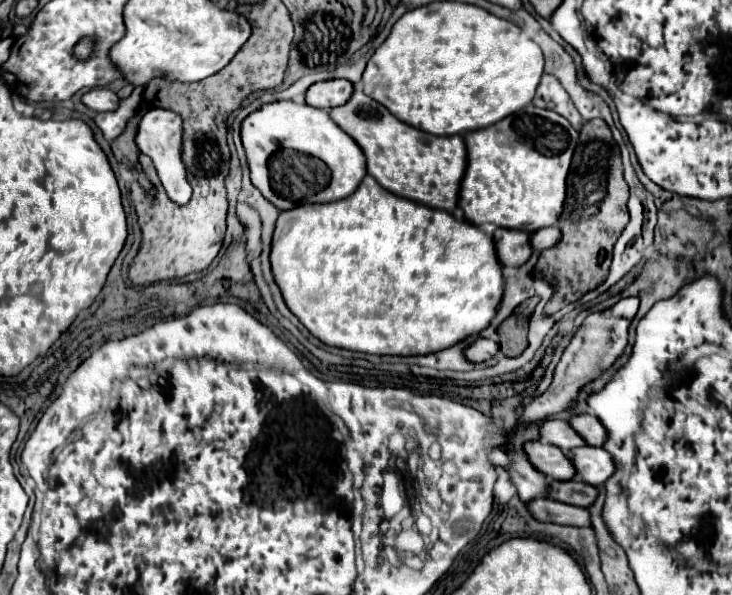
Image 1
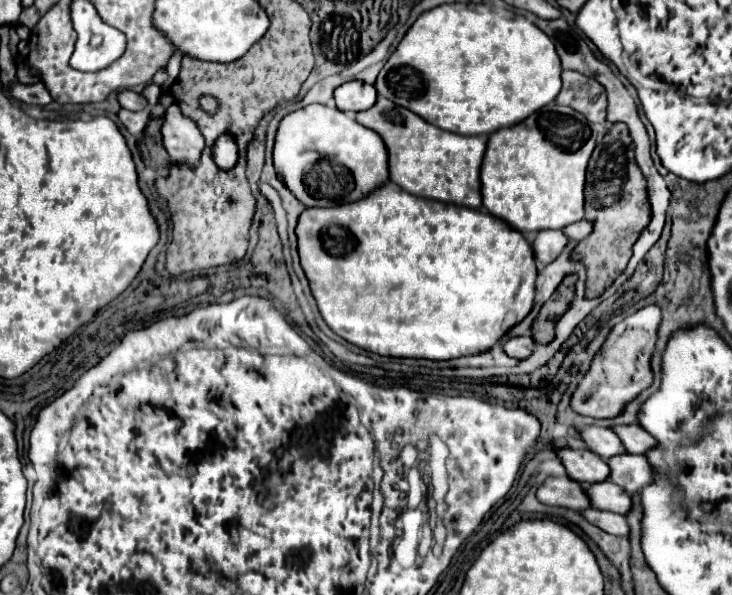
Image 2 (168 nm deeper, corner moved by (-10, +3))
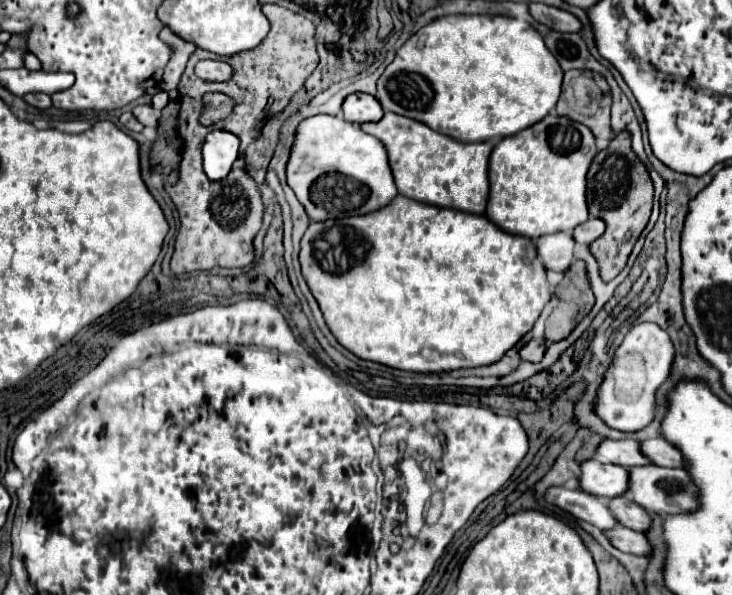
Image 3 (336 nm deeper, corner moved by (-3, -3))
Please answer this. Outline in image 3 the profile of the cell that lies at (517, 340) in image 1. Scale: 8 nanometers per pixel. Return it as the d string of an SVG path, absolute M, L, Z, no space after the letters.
M573 262L569 266L555 290L555 296L559 298L559 304L553 308L551 316L545 322L545 342L549 344L567 338L595 302L583 262Z

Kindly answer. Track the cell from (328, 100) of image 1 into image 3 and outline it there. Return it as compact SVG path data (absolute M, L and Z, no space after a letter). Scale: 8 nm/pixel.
M355 92L343 100L343 116L345 120L357 122L357 124L377 122L383 116L383 108L375 96Z

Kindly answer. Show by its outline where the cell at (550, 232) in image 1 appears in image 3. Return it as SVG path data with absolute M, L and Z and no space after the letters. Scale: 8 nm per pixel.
M589 218L587 222L583 222L581 226L577 226L573 230L573 240L579 242L579 244L591 244L603 232L605 232L605 222L599 220L599 218Z

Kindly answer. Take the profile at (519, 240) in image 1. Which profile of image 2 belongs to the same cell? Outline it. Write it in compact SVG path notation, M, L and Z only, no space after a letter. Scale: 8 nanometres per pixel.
M542 230L536 234L532 248L538 262L550 264L564 252L566 244L568 244L568 238L562 230Z

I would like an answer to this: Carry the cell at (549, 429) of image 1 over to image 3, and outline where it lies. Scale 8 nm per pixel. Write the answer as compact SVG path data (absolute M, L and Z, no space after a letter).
M605 438L597 450L595 456L599 462L611 462L617 466L645 466L649 460L639 452L637 440L609 440Z

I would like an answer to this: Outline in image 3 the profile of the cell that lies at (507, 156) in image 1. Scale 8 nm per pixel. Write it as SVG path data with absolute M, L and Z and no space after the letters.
M547 114L541 122L517 132L515 136L503 138L495 144L489 158L489 200L485 210L487 218L505 232L527 236L531 240L555 232L571 234L573 228L589 218L585 202L585 176L595 154L597 148L593 132L579 122L557 114Z

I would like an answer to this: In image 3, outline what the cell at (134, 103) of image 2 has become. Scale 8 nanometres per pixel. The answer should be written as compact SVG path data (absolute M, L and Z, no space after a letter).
M139 104L133 110L133 116L143 124L143 126L157 126L159 120L159 112L155 112L149 104Z

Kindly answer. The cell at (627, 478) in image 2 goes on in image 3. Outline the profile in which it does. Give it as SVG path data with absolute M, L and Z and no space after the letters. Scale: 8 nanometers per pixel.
M655 464L649 466L633 466L629 468L629 490L627 494L643 508L653 510L657 514L677 514L685 510L693 510L697 506L697 488L689 480L683 468L661 468Z

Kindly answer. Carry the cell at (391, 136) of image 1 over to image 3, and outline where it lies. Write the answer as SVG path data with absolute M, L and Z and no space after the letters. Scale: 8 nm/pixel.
M385 112L379 122L361 124L361 130L383 142L389 154L395 186L401 196L441 208L455 208L473 214L485 212L489 194L487 160L493 150L493 142L465 144L393 112Z

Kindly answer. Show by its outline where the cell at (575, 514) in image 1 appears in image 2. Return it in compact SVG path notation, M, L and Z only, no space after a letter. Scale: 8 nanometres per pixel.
M588 508L582 512L586 516L586 520L594 526L598 526L600 530L614 534L614 536L628 536L630 534L630 526L626 522L626 516L616 516L614 512L602 512L596 508Z

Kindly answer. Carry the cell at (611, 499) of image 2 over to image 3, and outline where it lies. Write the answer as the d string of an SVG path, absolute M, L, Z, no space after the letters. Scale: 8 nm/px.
M625 494L617 496L617 498L609 500L607 504L613 510L613 516L617 518L617 522L621 526L627 526L637 532L645 532L649 528L647 512L639 504L635 504L633 500L629 500L629 496L625 496Z

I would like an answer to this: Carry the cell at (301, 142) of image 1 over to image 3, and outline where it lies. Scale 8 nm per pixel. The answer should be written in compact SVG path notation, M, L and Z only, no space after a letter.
M317 114L301 120L285 174L287 184L311 220L369 214L397 196L383 144L341 116Z

